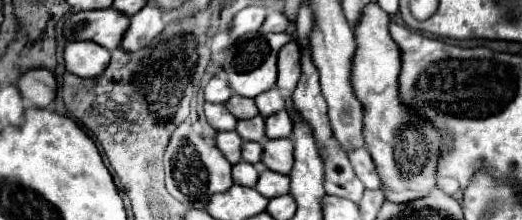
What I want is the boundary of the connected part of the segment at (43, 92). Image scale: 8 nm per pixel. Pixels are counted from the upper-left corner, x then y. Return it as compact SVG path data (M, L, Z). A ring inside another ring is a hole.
M30 69L18 79L18 91L34 107L48 107L56 97L56 79L48 69Z

